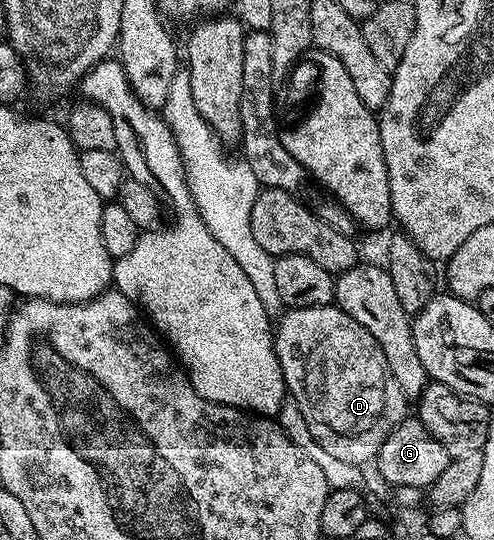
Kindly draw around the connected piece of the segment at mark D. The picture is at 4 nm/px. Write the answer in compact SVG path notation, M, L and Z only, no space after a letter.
M337 304L320 307L300 307L286 309L277 318L274 329L274 350L286 380L289 396L300 407L304 415L304 423L308 423L308 431L331 455L344 463L352 463L359 467L365 461L373 462L377 458L384 439L407 416L408 402L400 391L396 379L392 379L392 371L388 371L388 359L384 359L384 351L380 351L380 343L352 319Z

